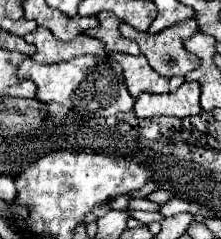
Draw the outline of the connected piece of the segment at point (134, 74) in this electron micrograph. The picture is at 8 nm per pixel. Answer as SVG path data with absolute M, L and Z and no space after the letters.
M111 54L111 58L115 58L121 68L123 68L123 76L125 76L125 84L127 90L133 98L137 98L141 92L155 92L155 94L167 94L167 92L175 92L185 78L181 76L171 76L165 78L161 74L157 74L145 60L143 54L139 56L129 56L129 54Z

